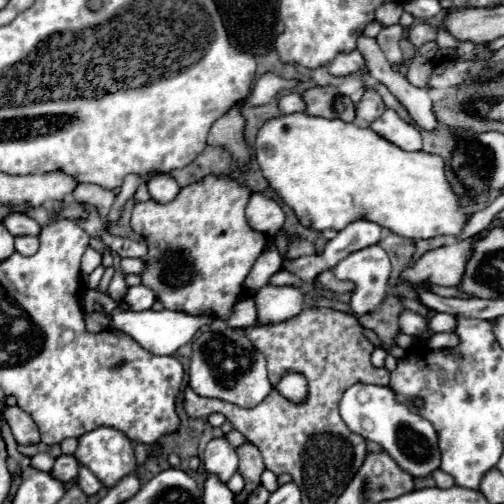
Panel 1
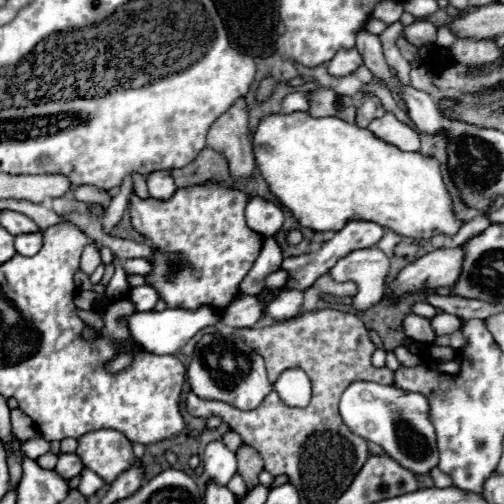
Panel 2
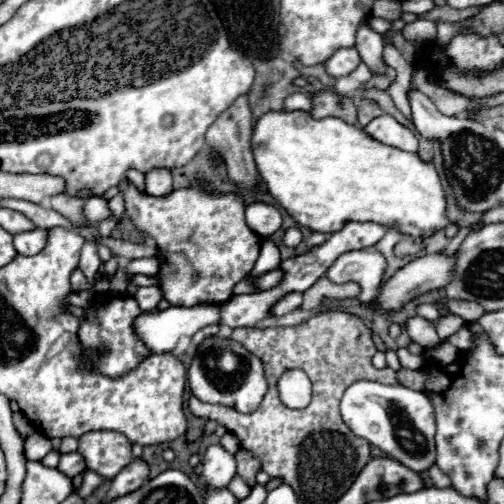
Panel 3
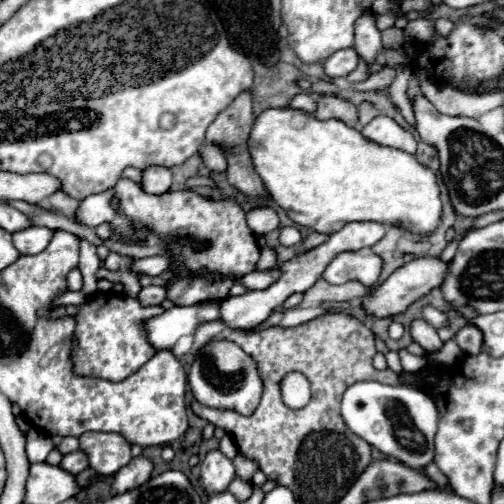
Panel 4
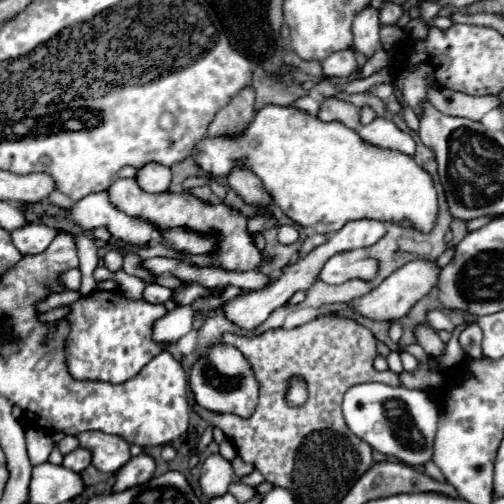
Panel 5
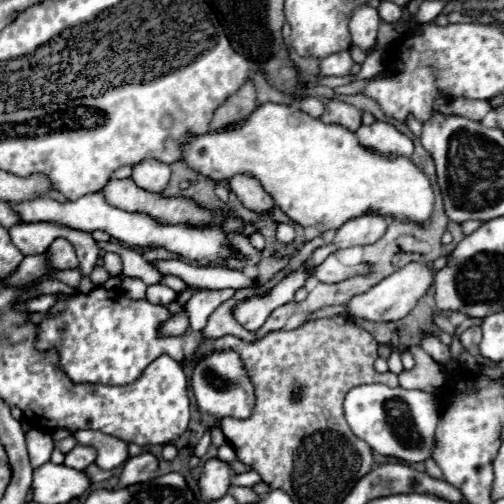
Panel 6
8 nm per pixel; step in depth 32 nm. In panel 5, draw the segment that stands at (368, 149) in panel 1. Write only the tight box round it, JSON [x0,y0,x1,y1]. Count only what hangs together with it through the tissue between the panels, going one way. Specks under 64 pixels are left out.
[190,104,438,234]

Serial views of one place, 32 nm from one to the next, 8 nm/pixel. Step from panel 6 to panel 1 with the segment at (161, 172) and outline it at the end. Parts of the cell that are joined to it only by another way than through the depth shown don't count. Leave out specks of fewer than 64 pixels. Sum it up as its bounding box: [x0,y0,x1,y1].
[148,174,180,202]

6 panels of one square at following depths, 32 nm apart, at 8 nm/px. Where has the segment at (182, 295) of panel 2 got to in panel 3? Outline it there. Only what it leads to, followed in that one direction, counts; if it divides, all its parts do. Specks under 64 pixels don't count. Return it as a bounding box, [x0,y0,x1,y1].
[118,180,260,306]

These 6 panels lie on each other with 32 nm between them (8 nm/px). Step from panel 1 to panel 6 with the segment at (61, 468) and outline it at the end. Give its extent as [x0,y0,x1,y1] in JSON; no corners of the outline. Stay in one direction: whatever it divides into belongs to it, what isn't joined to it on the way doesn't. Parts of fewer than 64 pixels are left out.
[64,444,96,470]

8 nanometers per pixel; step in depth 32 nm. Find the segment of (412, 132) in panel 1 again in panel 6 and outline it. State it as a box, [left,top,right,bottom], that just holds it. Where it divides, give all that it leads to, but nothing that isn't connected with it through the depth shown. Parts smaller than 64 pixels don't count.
[356,122,414,158]

